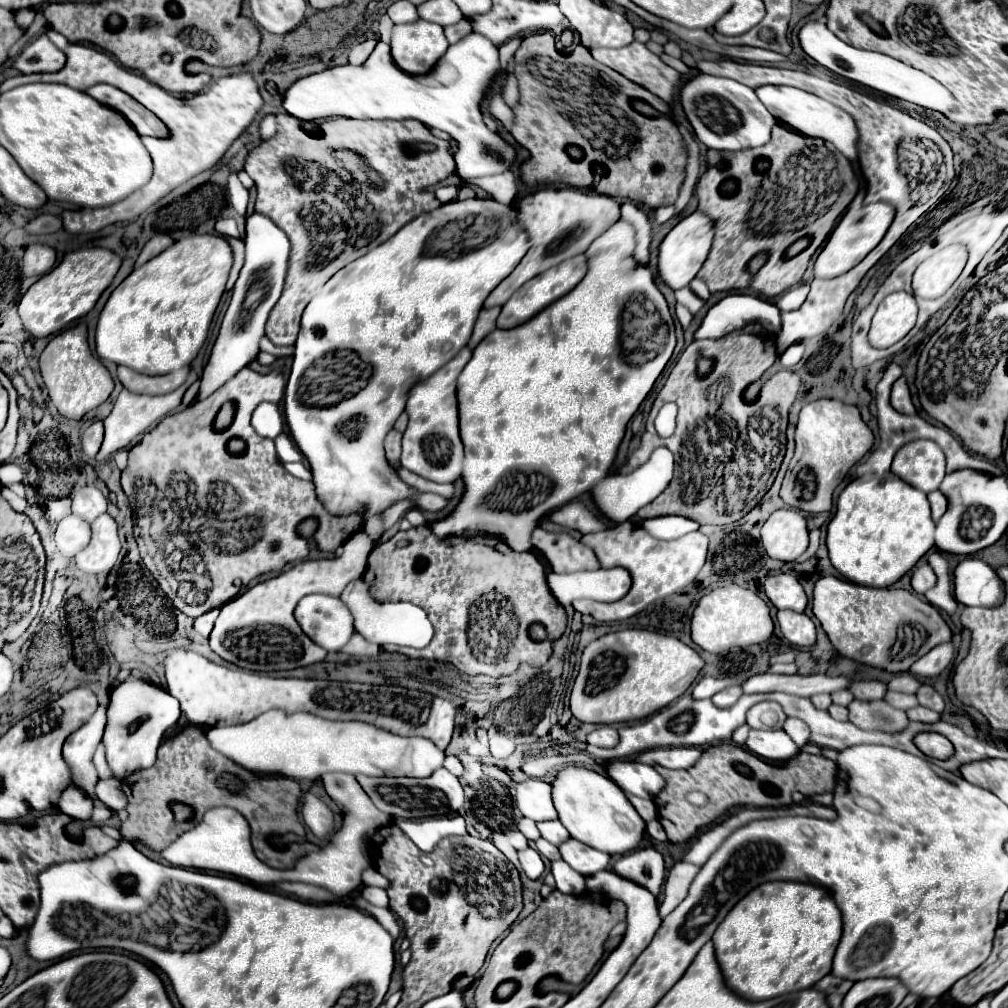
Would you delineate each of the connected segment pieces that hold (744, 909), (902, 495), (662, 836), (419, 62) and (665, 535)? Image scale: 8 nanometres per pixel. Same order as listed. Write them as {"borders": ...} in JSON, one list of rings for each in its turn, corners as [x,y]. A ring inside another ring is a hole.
{"borders":[[[[765,882],[725,916],[713,934],[725,984],[745,1000],[767,1000],[811,988],[831,972],[841,938],[841,912],[831,894],[815,884]]],[[[863,474],[837,498],[837,512],[827,524],[829,560],[849,582],[887,588],[897,582],[933,546],[935,524],[927,496],[895,474]]],[[[651,820],[651,822],[647,822],[647,834],[649,834],[653,840],[667,842],[667,834],[665,834],[663,826],[659,824],[659,820]]],[[[417,20],[413,24],[393,26],[389,46],[393,62],[401,70],[407,74],[427,74],[445,54],[449,44],[441,26]]],[[[659,516],[659,518],[645,520],[643,526],[649,534],[653,534],[659,540],[675,540],[693,530],[699,530],[699,524],[695,520],[683,516]]]]}

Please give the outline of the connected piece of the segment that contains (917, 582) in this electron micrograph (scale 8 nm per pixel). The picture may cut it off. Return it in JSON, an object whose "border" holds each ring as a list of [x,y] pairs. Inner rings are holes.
{"border":[[[923,564],[923,566],[917,566],[915,572],[911,574],[911,586],[917,594],[925,594],[929,588],[935,586],[935,572],[931,570],[929,564]]]}

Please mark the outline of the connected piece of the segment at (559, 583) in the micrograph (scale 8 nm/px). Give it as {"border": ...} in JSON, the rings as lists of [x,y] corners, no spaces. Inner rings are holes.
{"border":[[[595,570],[595,572],[573,572],[573,574],[547,574],[547,586],[561,606],[571,604],[577,598],[591,598],[599,602],[621,600],[631,586],[627,570]]]}

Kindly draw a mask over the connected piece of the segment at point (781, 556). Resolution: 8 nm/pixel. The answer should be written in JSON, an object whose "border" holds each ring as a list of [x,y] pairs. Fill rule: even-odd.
{"border":[[[775,510],[763,524],[761,538],[771,558],[781,562],[793,562],[807,550],[807,522],[795,510]]]}

